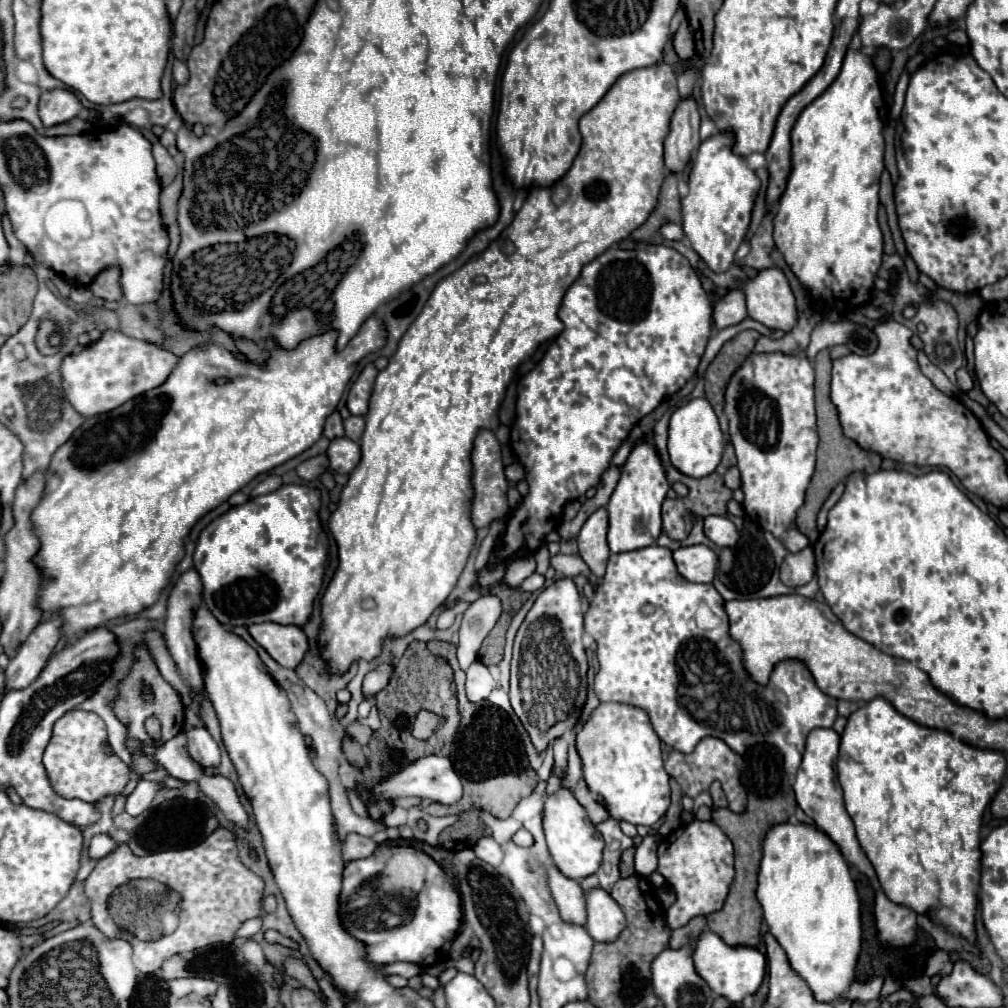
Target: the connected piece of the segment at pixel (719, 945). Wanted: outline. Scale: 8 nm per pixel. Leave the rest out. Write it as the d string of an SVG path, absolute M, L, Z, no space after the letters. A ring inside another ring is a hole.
M703 930L693 940L695 952L693 962L697 974L707 982L707 986L717 994L725 996L731 1002L741 1002L747 994L755 994L765 978L765 956L757 948L745 948L745 946L727 946L715 932Z

